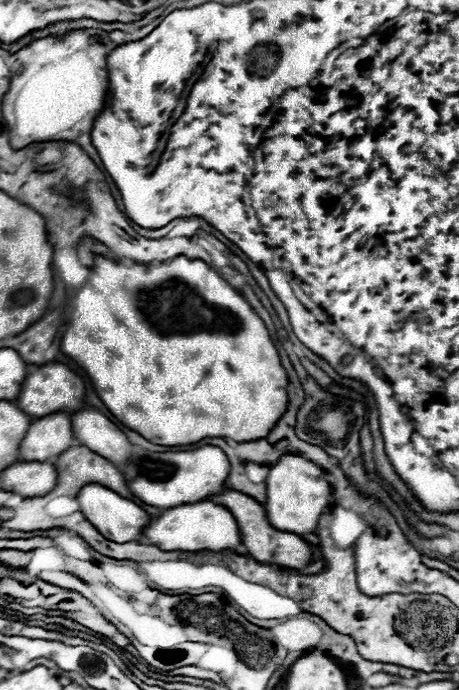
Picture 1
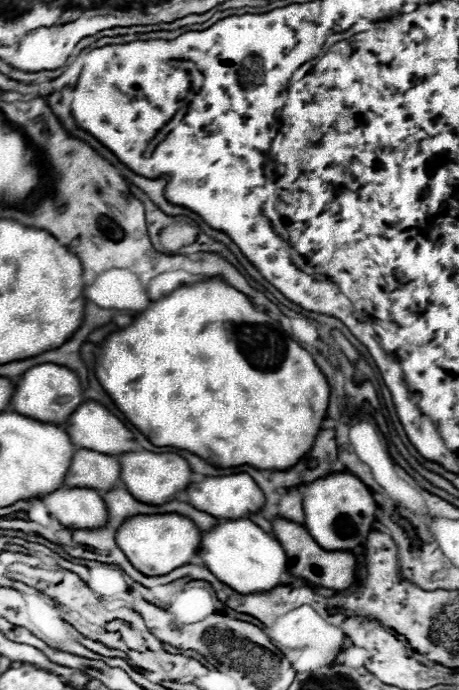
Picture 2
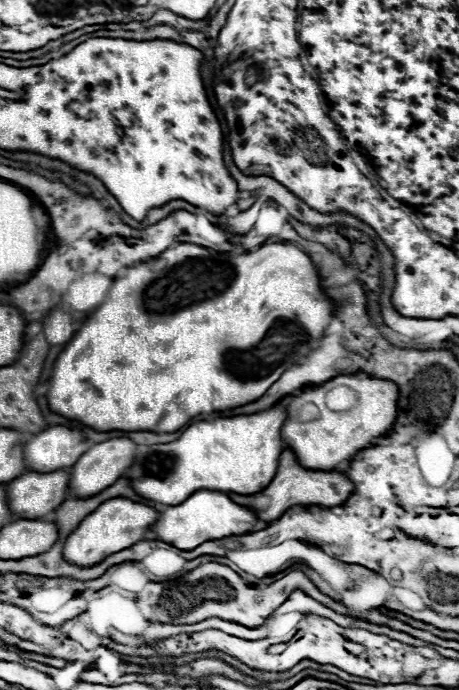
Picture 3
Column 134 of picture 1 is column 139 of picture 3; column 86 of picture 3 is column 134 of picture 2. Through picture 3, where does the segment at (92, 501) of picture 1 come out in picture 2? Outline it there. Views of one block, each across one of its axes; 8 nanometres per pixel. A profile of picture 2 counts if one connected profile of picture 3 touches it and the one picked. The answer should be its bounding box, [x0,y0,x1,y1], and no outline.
[116,514,200,576]

